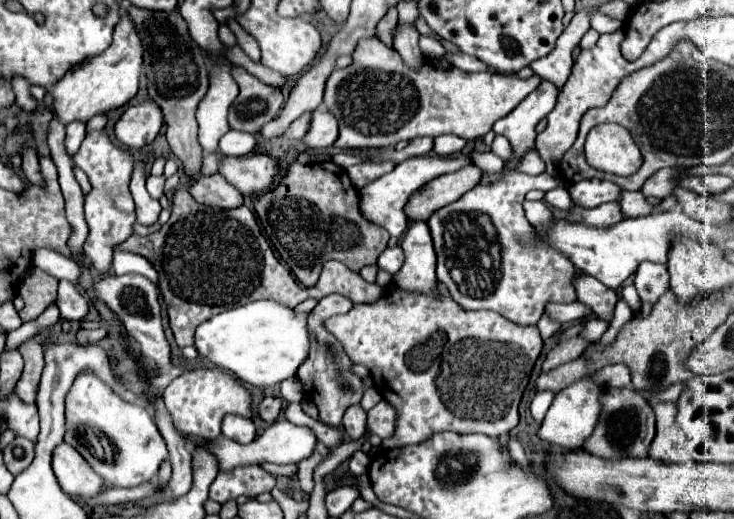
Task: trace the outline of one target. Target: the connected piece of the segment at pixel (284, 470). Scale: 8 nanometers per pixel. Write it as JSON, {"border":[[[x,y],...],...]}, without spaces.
{"border":[[[264,463],[261,467],[266,471],[270,471],[269,473],[273,475],[285,477],[292,477],[298,471],[297,465],[294,464],[276,465],[273,463]]]}

